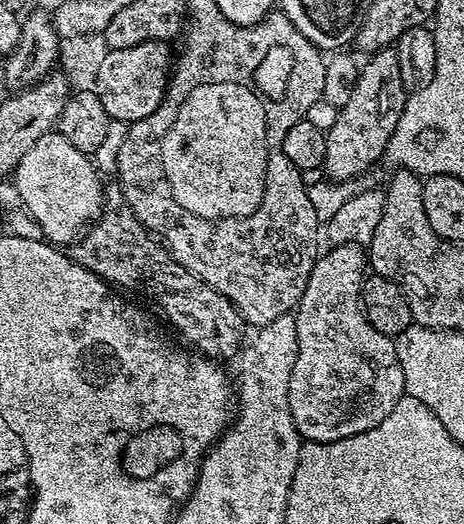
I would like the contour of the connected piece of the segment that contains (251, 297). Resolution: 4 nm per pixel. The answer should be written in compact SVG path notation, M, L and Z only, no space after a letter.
M162 111L148 116L142 120L136 120L129 125L129 133L126 141L119 149L117 160L117 171L115 173L116 183L121 190L121 196L125 205L139 218L141 225L156 239L160 240L169 249L169 255L179 266L183 266L191 274L199 277L204 284L219 290L219 294L227 297L237 307L246 325L258 329L264 324L275 322L275 318L290 315L296 309L297 303L301 301L303 290L307 286L307 278L311 274L313 264L319 255L317 249L317 227L319 221L311 206L311 198L307 187L306 177L291 162L287 162L287 154L281 149L281 132L285 128L291 130L289 120L270 120L267 126L268 136L268 164L266 166L265 192L259 203L252 209L257 215L257 224L251 230L253 244L217 244L217 240L233 240L242 231L237 219L208 220L197 217L187 211L175 212L175 214L151 214L159 212L159 172L158 163L155 162L157 152L155 151L154 137L163 131L162 122L165 119Z

